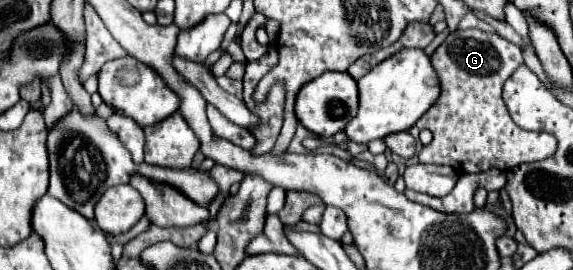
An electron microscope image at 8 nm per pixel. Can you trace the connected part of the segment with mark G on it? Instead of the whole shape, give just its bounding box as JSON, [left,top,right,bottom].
[416,29,556,173]

